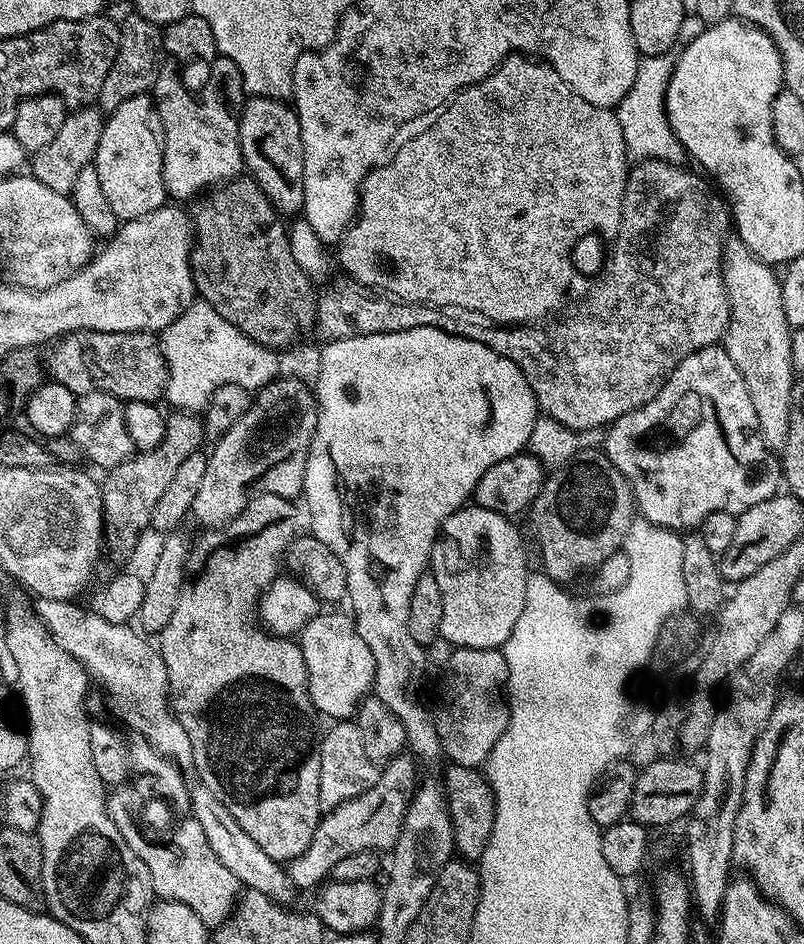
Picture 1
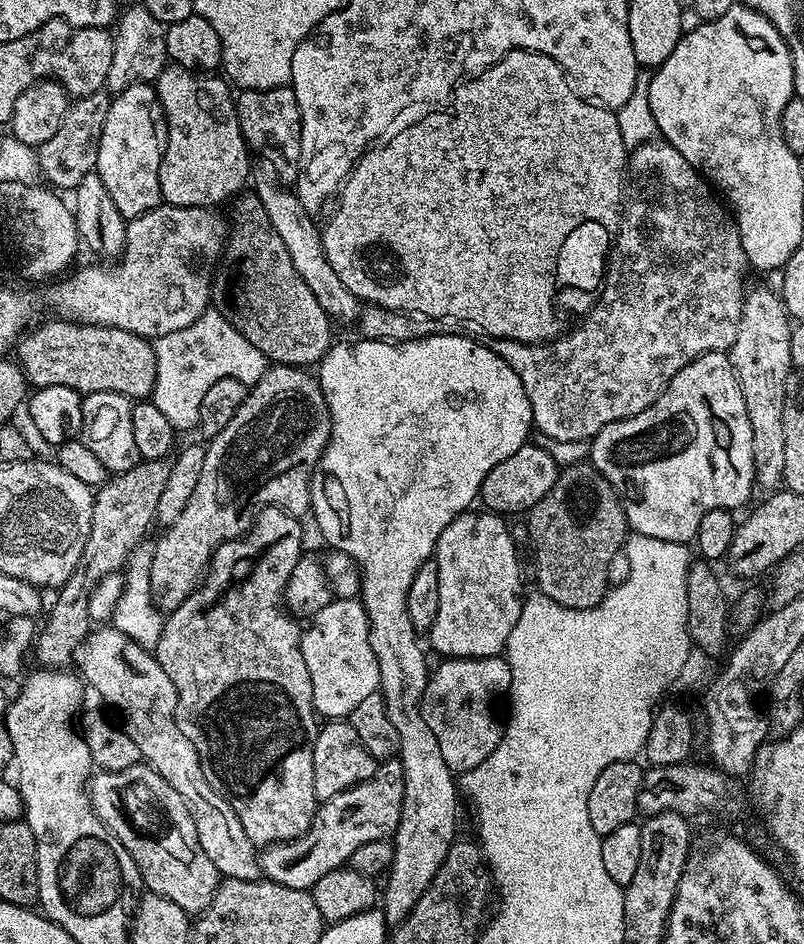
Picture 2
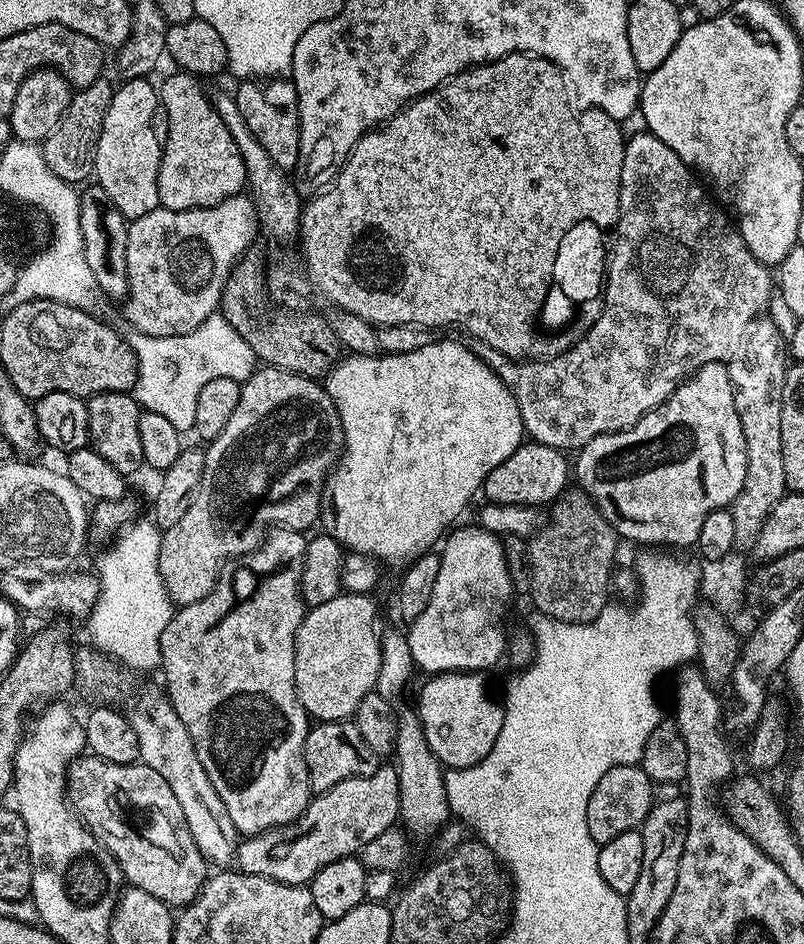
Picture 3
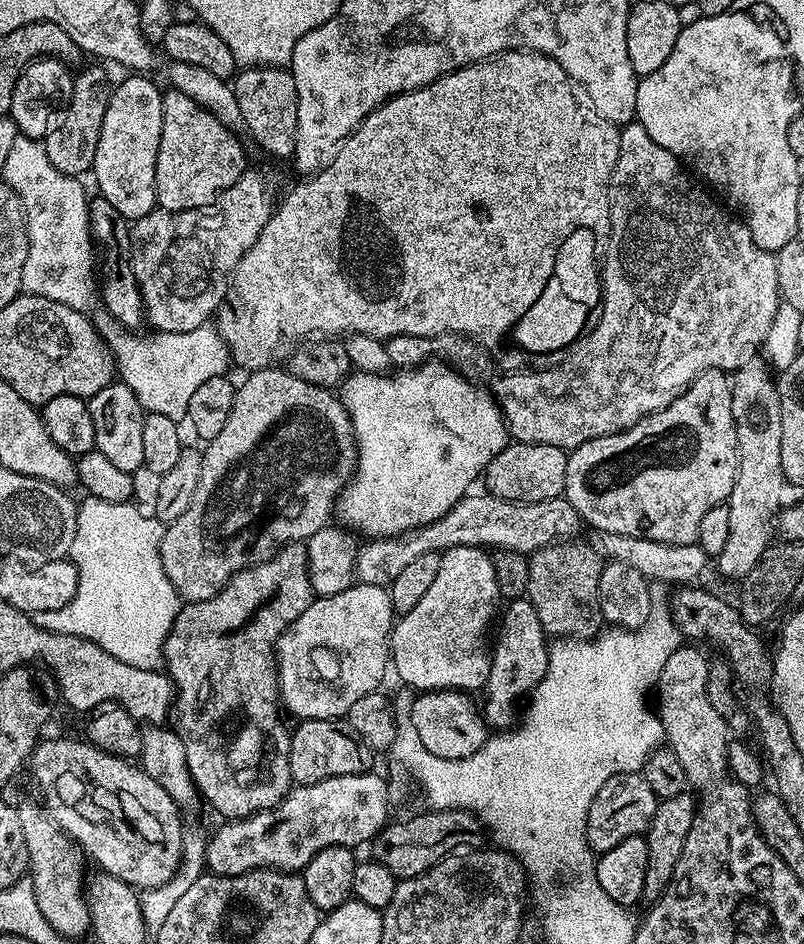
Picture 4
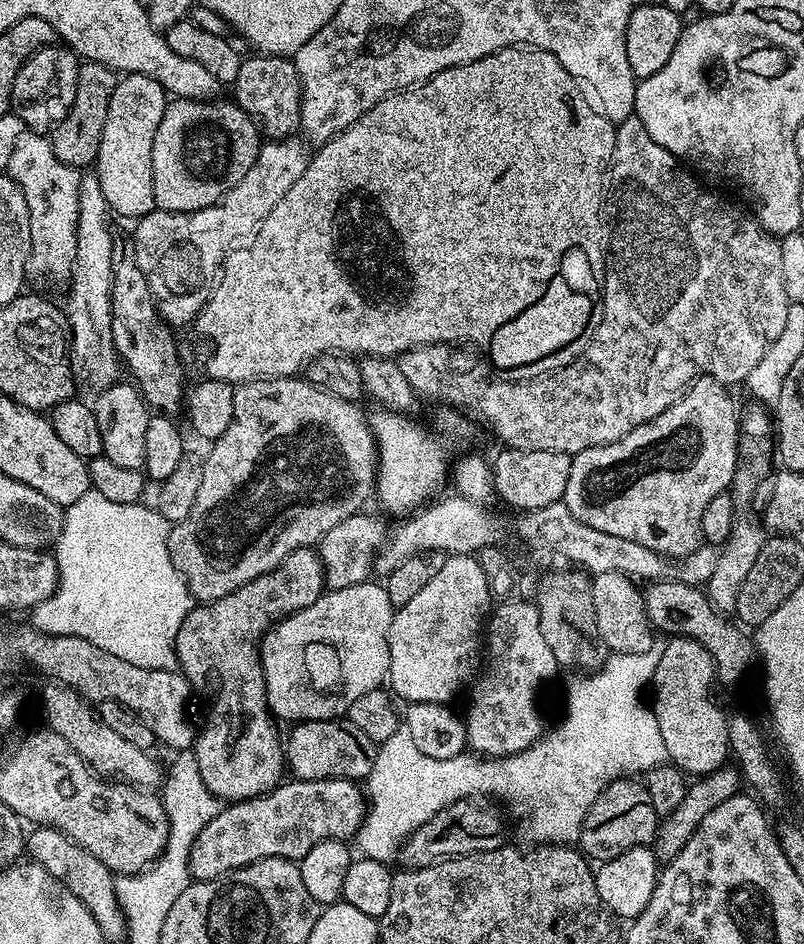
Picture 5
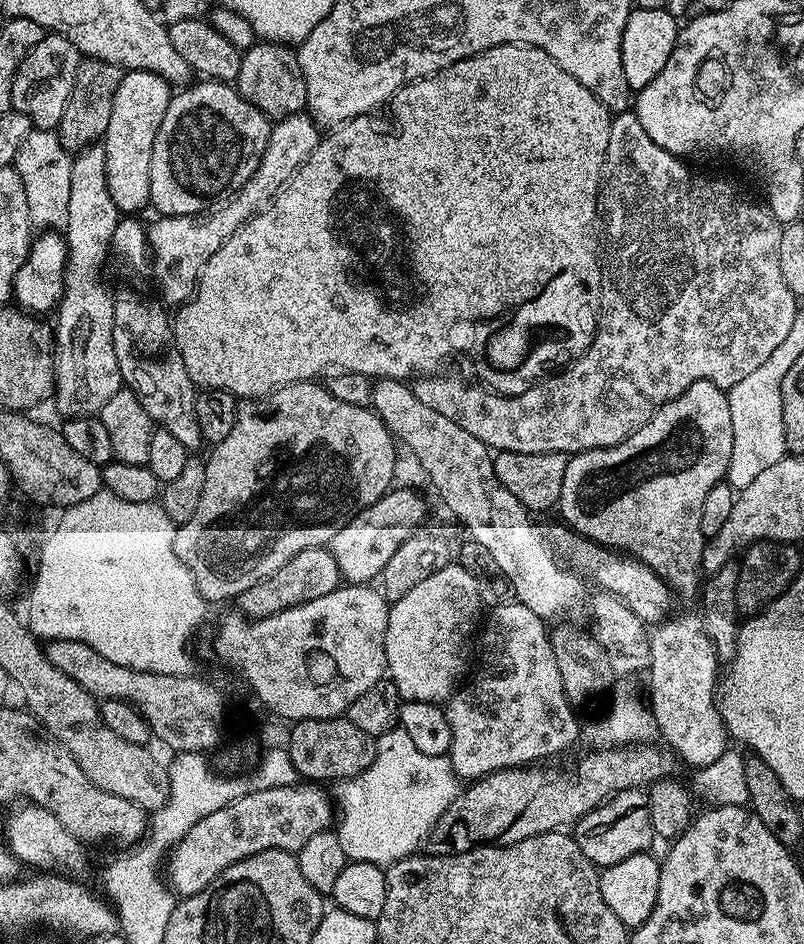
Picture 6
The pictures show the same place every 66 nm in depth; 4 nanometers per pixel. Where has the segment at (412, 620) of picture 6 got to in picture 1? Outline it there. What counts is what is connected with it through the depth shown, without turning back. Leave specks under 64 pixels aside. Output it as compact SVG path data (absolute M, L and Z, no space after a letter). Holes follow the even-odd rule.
M465 506L459 508L446 522L442 522L440 532L436 536L436 541L432 547L432 559L430 561L430 571L438 582L438 590L442 590L442 626L439 637L450 642L453 648L473 648L474 650L486 650L487 648L503 649L504 643L510 638L514 630L514 622L522 618L522 606L526 606L526 582L530 575L528 560L524 557L524 540L520 537L520 532L515 528L513 521L502 514L494 514L494 510L486 510L475 506Z

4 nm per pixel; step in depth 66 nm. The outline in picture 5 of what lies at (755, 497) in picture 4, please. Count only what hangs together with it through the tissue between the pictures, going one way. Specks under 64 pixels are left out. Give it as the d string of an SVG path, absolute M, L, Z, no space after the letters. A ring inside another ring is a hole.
M759 402L749 403L749 408L743 409L740 421L740 454L736 466L736 476L732 480L730 495L737 515L734 526L730 530L730 538L719 549L718 567L714 574L710 574L706 585L708 601L723 614L732 614L736 611L738 590L742 590L742 582L746 582L746 574L750 574L758 553L766 539L766 529L759 519L744 516L744 511L752 504L756 491L765 487L774 464L774 420L769 409ZM772 468L772 469L771 469ZM769 471L769 472L768 472ZM765 479L765 480L764 480Z

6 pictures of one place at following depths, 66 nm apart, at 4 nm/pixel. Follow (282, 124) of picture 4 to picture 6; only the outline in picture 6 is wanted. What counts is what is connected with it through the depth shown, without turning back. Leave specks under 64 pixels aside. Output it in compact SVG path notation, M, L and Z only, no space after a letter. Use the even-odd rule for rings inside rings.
M256 42L253 48L244 48L240 57L238 78L234 87L246 102L253 104L258 111L269 118L292 116L296 112L305 111L306 82L299 74L296 52L286 44L270 44Z

